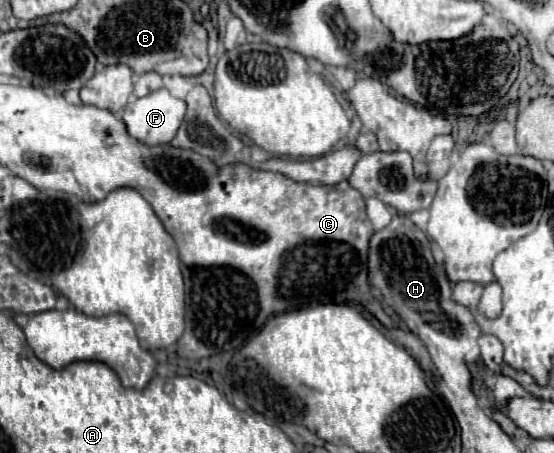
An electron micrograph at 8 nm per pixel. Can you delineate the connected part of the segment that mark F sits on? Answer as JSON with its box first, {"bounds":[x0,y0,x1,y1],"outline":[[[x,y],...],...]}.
{"bounds":[121,88,185,146],"outline":[[[161,88],[127,104],[121,120],[135,140],[147,146],[159,146],[173,140],[185,116],[185,108],[183,100],[173,98]]]}

